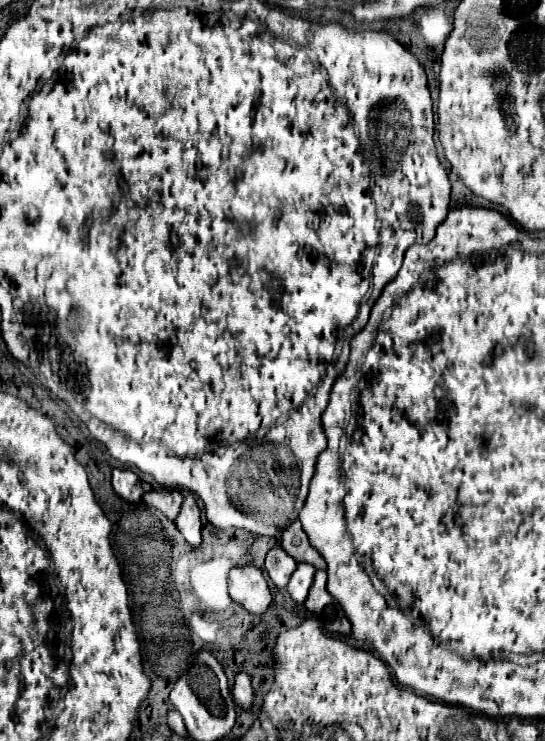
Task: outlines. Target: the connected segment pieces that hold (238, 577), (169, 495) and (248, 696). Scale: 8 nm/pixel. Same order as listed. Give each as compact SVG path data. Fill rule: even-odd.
M254 565L232 569L228 573L228 593L236 603L254 615L264 613L272 601L262 569Z
M152 489L152 491L148 491L148 493L144 493L144 497L142 497L142 501L146 503L146 505L150 505L150 507L156 507L158 511L162 511L170 521L174 521L176 519L176 515L178 515L178 511L180 511L180 507L182 507L182 493L178 491L178 489L166 489L166 491L156 491L156 489Z
M244 671L236 673L232 695L234 695L234 701L236 701L240 707L248 709L248 707L252 705L252 687L250 687L250 677L248 677L248 673L244 673Z

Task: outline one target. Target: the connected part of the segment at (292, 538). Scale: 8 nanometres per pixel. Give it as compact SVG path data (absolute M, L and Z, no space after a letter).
M294 521L292 525L288 525L282 533L282 549L294 557L294 561L302 561L308 565L314 565L316 569L326 569L326 563L322 559L320 553L316 553L316 549L312 549L308 537L302 531L300 521Z

